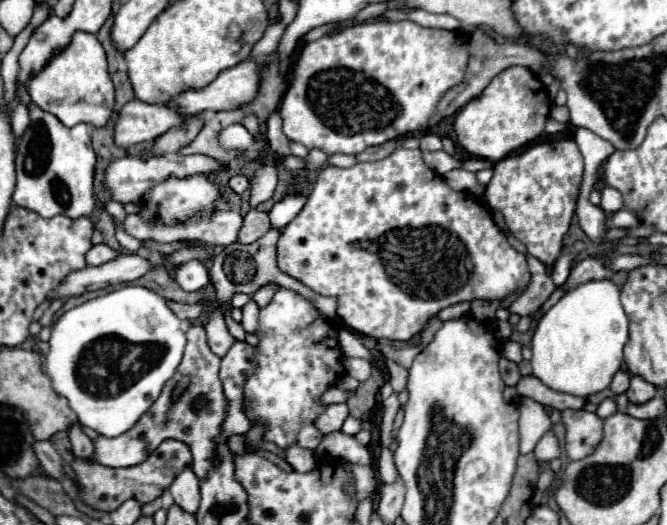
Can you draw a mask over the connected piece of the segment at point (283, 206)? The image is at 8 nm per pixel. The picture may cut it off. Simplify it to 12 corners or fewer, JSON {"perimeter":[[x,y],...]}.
{"perimeter":[[305,194],[279,200],[271,212],[271,226],[285,228],[305,206]]}

